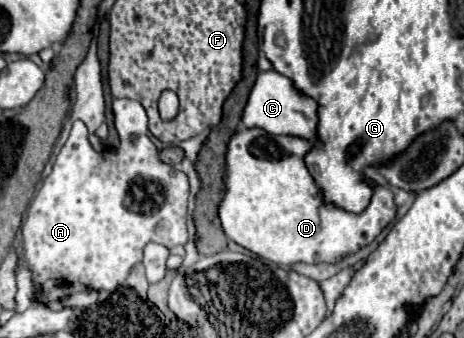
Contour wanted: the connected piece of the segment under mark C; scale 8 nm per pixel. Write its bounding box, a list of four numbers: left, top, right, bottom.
[241,70,317,140]

